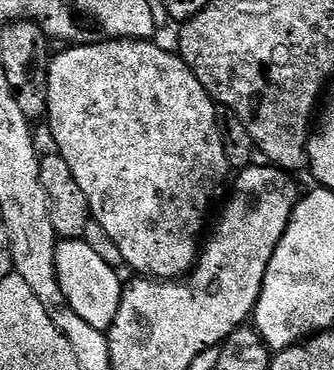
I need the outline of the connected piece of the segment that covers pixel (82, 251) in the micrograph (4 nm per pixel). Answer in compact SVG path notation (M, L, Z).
M64 239L59 242L55 267L60 289L76 317L92 325L92 329L108 332L120 307L124 286L123 280L118 280L119 272L109 267L107 262L82 239Z

